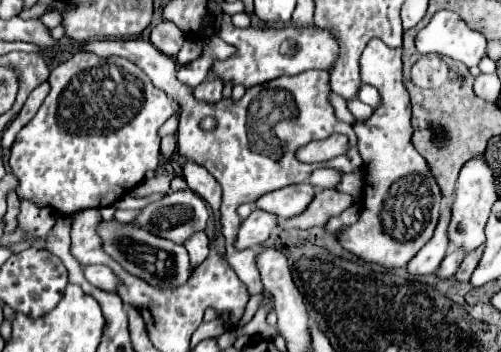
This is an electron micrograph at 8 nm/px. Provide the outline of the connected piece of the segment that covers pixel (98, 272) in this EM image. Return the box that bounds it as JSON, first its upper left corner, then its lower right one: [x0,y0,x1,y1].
[83,264,117,292]

